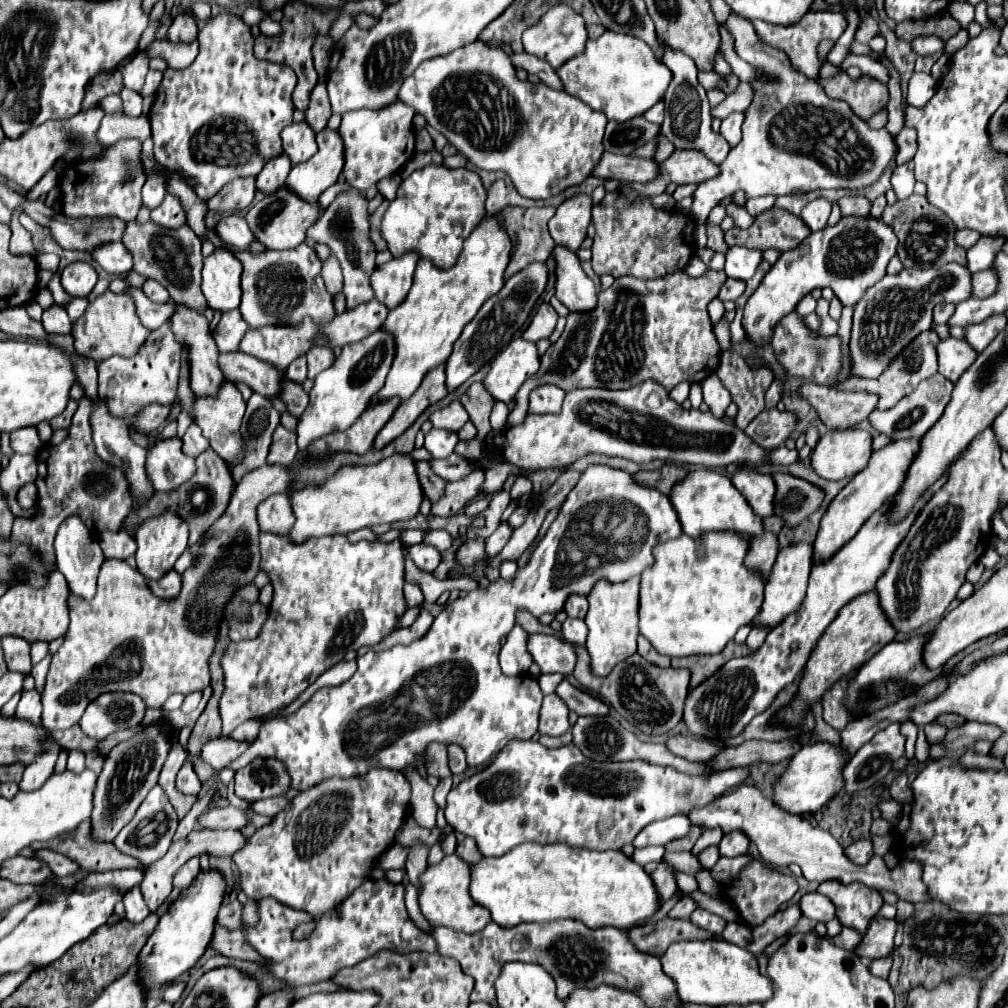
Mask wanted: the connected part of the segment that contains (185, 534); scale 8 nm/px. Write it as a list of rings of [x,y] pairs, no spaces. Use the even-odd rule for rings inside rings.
[[[171,509],[163,511],[161,515],[157,515],[153,519],[145,519],[135,533],[135,541],[137,541],[137,547],[139,547],[137,553],[135,553],[137,569],[149,579],[159,579],[165,571],[173,569],[175,561],[187,549],[187,539],[189,539],[189,525],[185,523],[185,519],[181,519]]]

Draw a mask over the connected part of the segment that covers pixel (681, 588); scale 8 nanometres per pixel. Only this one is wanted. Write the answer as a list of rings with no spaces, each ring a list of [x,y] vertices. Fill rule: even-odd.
[[[717,531],[705,533],[701,539],[705,547],[705,557],[697,557],[699,543],[689,535],[681,535],[679,539],[665,541],[653,549],[655,563],[641,573],[641,601],[639,601],[639,633],[645,635],[651,645],[669,657],[685,657],[685,655],[713,655],[725,647],[733,639],[739,627],[751,623],[761,609],[765,579],[757,569],[749,569],[745,565],[745,555],[749,553],[751,539],[745,533],[737,531]]]

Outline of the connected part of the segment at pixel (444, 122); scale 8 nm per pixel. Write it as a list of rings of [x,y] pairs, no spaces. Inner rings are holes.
[[[481,39],[463,45],[449,55],[427,59],[421,67],[417,67],[411,79],[413,83],[401,85],[399,101],[421,113],[427,123],[445,135],[447,141],[455,145],[475,167],[505,171],[523,197],[547,199],[571,185],[583,183],[603,153],[601,141],[607,125],[605,115],[585,107],[585,103],[565,91],[555,91],[545,83],[521,81],[511,57],[501,47],[489,45]]]

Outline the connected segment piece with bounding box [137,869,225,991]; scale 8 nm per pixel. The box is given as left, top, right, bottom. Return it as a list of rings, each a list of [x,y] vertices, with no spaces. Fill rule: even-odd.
[[[211,869],[209,873],[201,873],[201,877],[193,883],[193,887],[185,889],[169,907],[169,911],[159,919],[153,935],[149,937],[137,959],[137,965],[141,967],[139,979],[145,991],[173,983],[179,975],[183,975],[197,963],[207,943],[211,941],[215,917],[223,901],[223,891],[225,891],[225,879],[219,871]]]

